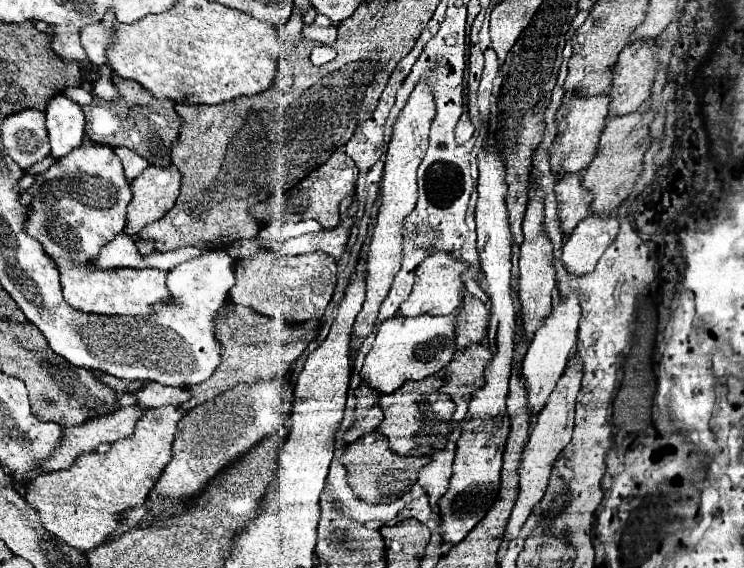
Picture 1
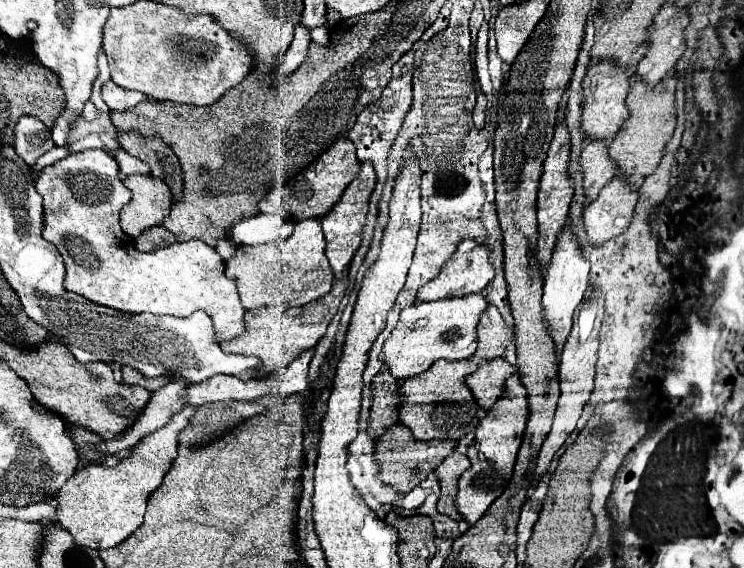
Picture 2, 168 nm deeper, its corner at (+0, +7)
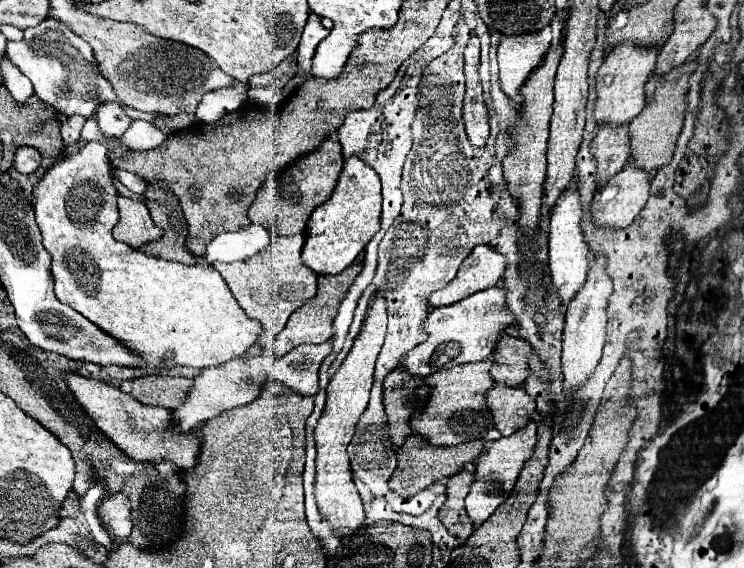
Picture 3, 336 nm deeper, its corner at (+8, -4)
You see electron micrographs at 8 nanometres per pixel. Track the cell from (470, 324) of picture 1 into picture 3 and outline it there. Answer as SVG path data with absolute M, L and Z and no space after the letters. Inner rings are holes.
M511 335L499 337L499 347L495 347L491 361L491 379L503 385L523 385L523 379L529 373L527 355L531 353L531 345Z

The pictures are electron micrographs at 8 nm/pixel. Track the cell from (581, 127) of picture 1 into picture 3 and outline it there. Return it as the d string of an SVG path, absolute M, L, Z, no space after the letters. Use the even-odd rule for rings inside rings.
M623 43L607 55L603 61L603 67L597 71L597 99L595 99L595 109L593 117L597 125L629 125L631 119L635 119L643 107L645 107L645 81L651 75L657 59L657 49L643 49L639 45Z

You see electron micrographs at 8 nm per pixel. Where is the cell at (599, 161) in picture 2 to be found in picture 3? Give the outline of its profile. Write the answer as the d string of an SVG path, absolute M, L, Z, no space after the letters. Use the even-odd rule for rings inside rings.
M601 127L591 143L591 155L597 163L597 187L603 187L627 165L631 157L627 127Z

